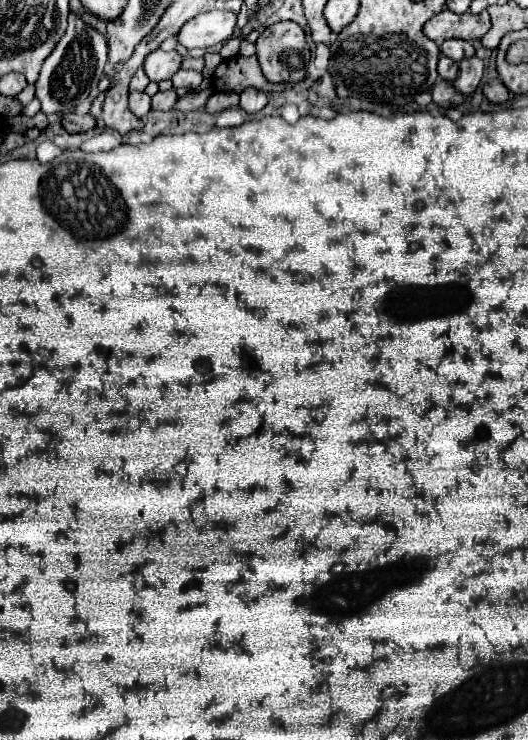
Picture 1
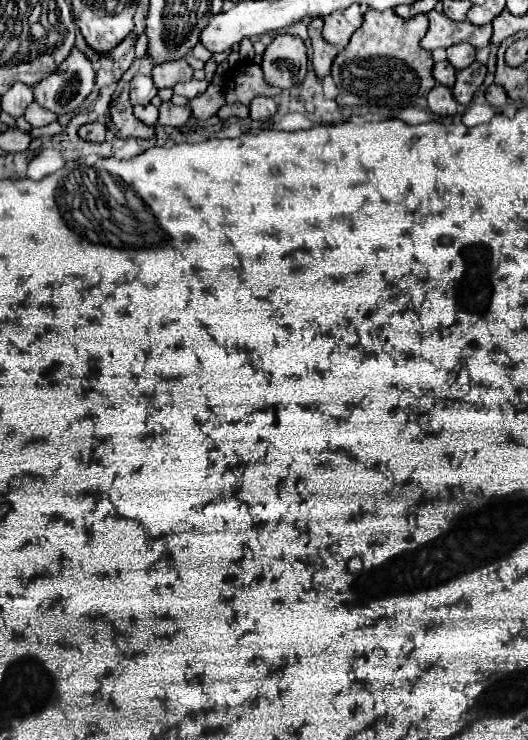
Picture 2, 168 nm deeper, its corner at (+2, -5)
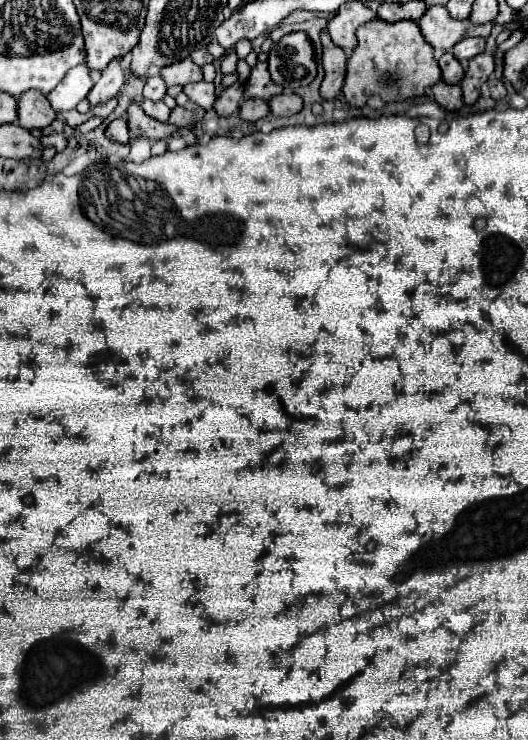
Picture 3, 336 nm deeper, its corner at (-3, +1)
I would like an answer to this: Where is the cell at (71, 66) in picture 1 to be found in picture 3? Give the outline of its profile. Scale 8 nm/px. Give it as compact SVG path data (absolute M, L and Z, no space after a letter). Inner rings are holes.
M80 64L64 76L64 80L50 92L48 100L56 112L74 110L76 104L86 98L90 88L92 88L90 70L86 64Z

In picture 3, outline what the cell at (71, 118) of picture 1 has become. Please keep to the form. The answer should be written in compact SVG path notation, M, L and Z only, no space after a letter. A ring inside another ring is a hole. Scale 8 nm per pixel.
M114 120L108 124L106 128L106 138L110 138L112 142L120 142L120 144L128 144L130 142L130 134L128 134L128 124L126 120Z

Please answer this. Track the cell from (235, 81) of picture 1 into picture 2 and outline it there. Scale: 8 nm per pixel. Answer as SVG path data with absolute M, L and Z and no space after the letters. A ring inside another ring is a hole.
M249 62L249 64L241 64L233 70L227 72L225 76L225 82L223 82L223 88L225 88L225 100L229 104L233 102L241 102L241 104L251 104L251 100L255 96L279 96L281 90L269 86L265 80L263 80L263 72L261 72L261 66L255 64L255 62Z

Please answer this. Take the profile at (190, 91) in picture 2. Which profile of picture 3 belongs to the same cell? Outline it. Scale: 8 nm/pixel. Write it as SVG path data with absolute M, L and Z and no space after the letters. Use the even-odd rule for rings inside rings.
M196 82L196 84L188 84L184 88L184 94L198 106L202 106L204 110L210 110L214 106L216 94L214 94L214 84L212 82Z

